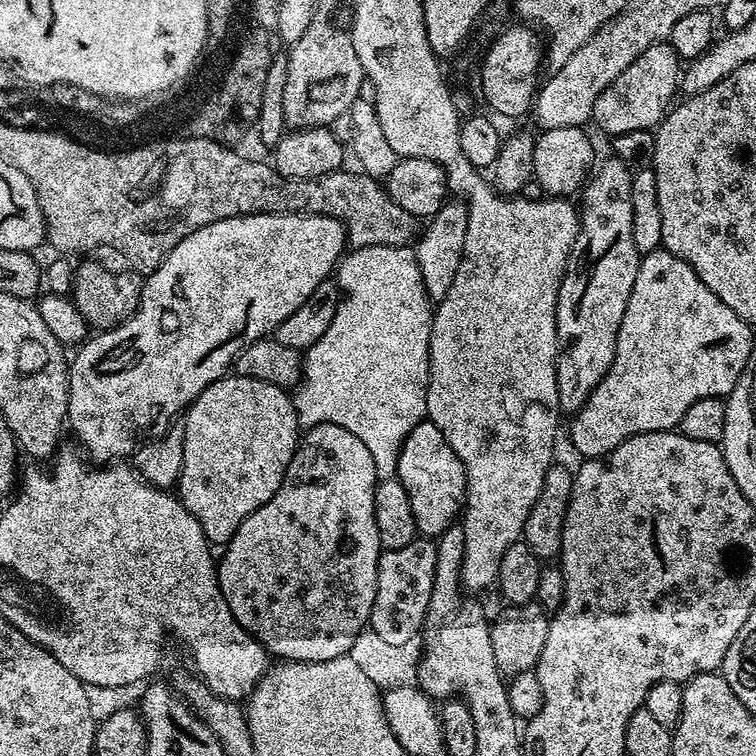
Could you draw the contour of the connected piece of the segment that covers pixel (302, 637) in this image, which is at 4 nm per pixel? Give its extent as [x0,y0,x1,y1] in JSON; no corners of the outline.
[218,424,381,663]

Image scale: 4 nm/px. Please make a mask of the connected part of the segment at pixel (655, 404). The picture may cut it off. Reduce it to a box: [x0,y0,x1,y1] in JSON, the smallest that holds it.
[571,250,754,458]

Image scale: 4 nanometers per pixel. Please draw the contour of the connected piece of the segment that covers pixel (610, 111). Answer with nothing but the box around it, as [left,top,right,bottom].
[591,42,682,138]

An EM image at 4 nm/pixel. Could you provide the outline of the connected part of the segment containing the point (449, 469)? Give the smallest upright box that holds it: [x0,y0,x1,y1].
[395,418,468,538]

